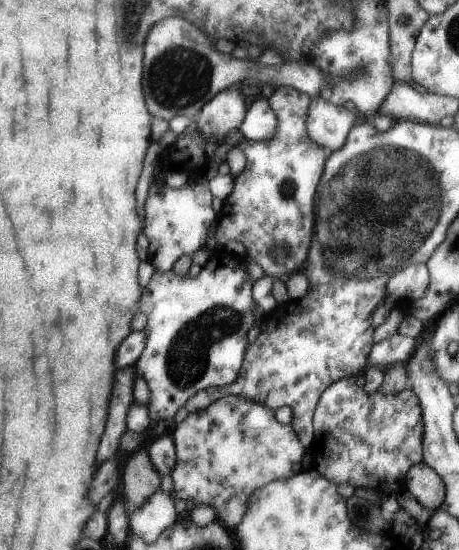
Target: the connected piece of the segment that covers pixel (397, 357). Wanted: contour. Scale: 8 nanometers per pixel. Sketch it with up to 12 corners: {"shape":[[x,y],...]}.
{"shape":[[389,336],[372,346],[368,365],[406,364],[418,339]]}

